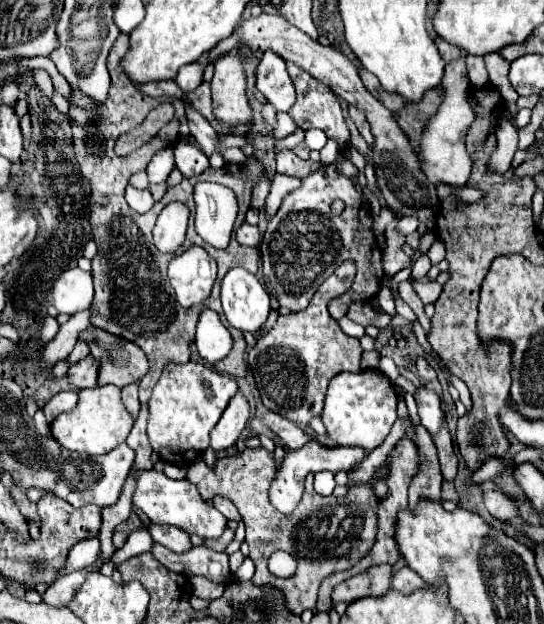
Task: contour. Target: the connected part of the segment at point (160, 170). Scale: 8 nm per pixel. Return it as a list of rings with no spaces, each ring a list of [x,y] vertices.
[[[165,147],[161,151],[157,151],[147,167],[147,175],[151,183],[165,183],[169,173],[175,169],[175,161],[173,161],[173,147]]]

